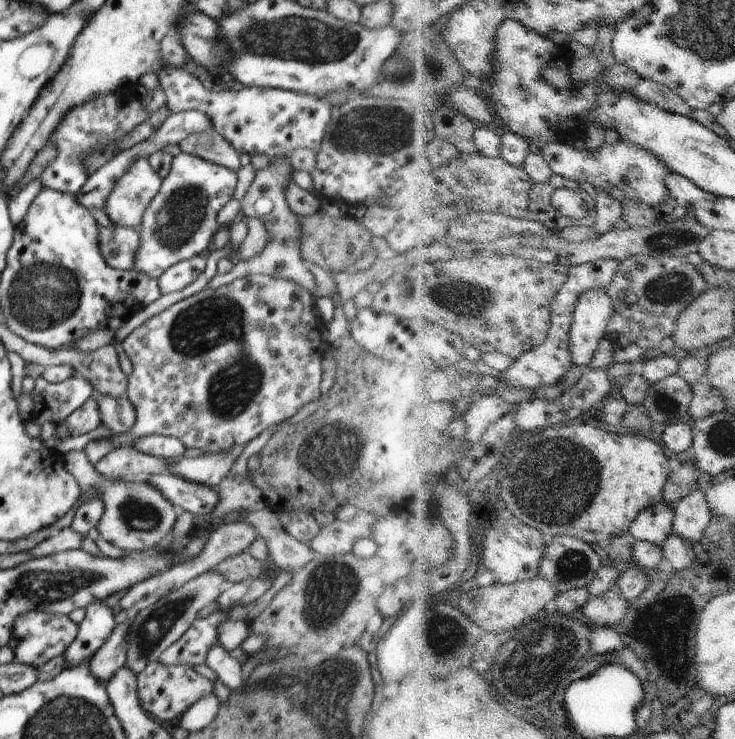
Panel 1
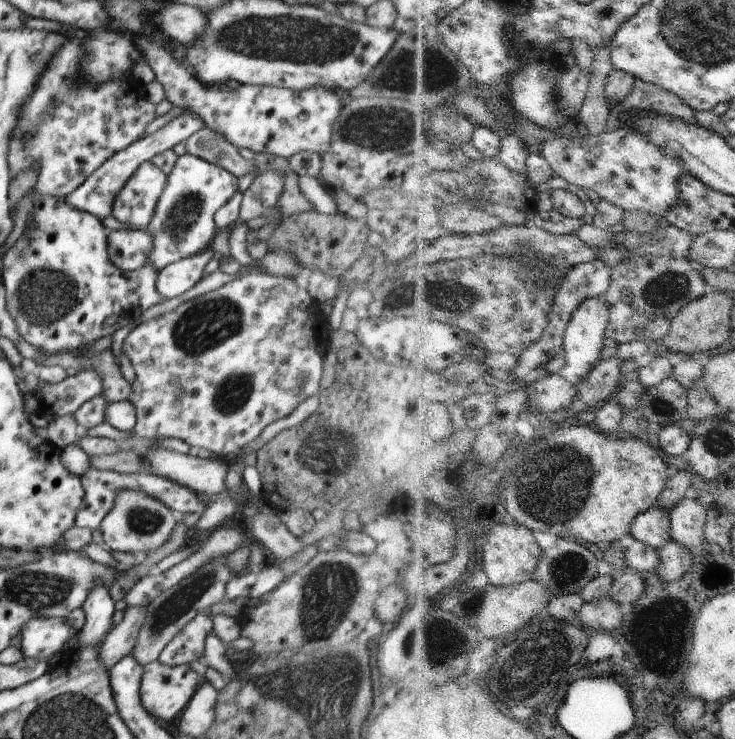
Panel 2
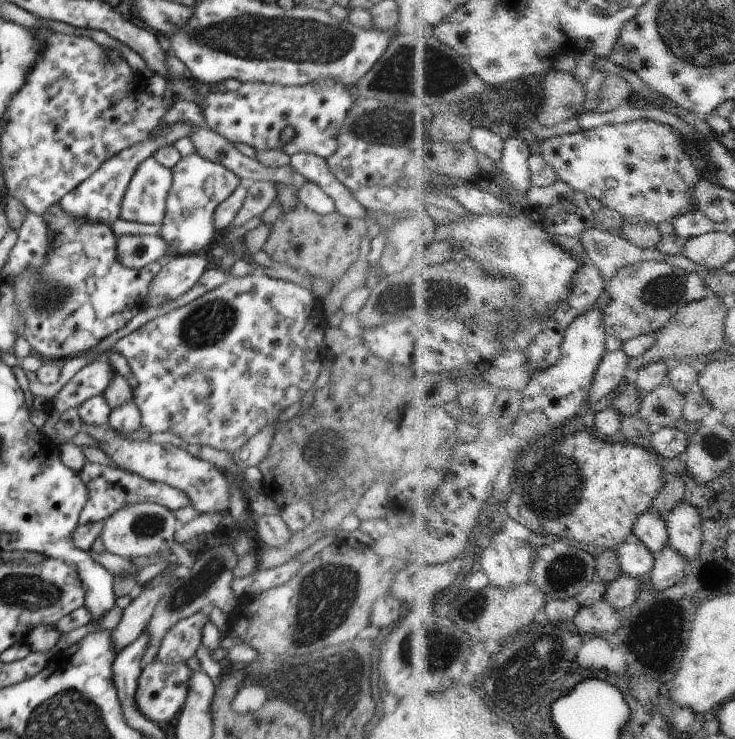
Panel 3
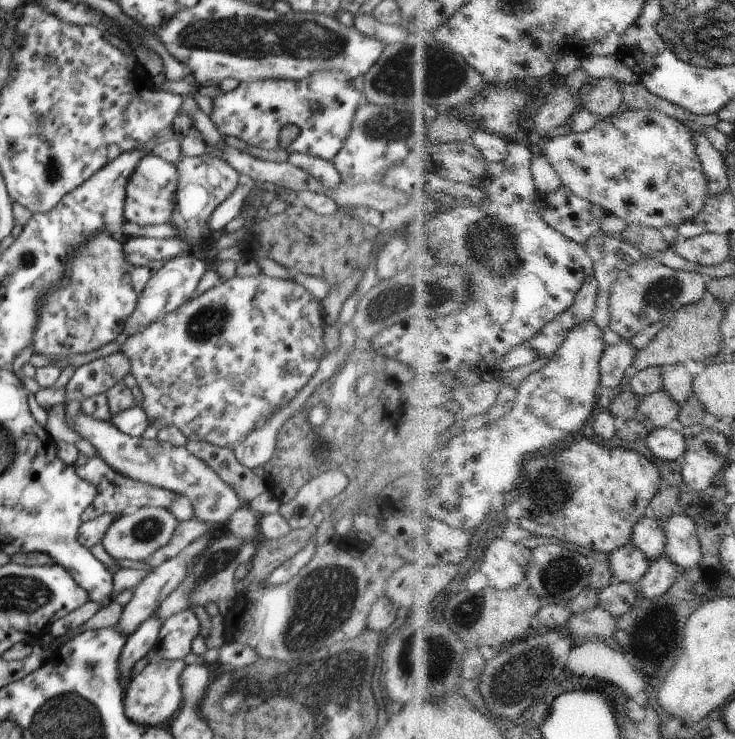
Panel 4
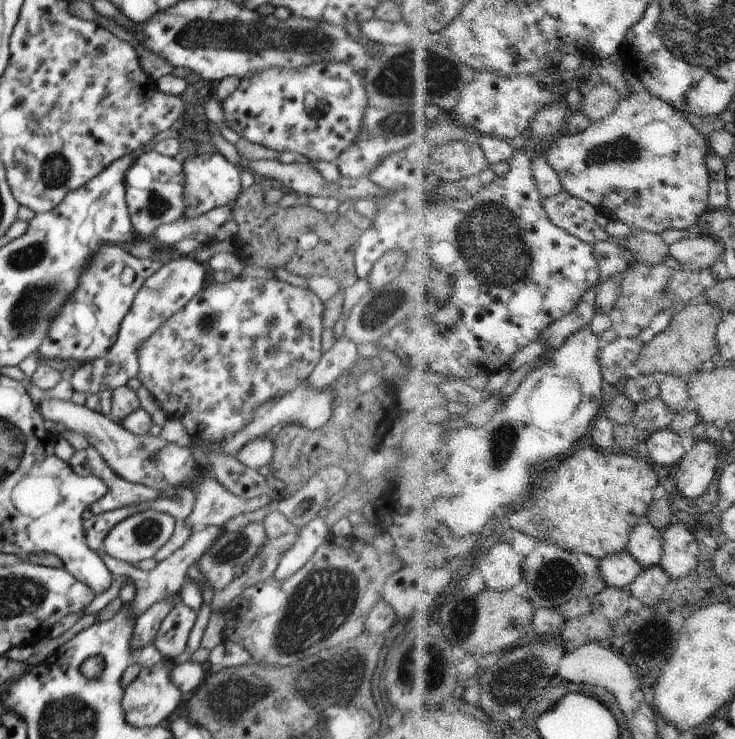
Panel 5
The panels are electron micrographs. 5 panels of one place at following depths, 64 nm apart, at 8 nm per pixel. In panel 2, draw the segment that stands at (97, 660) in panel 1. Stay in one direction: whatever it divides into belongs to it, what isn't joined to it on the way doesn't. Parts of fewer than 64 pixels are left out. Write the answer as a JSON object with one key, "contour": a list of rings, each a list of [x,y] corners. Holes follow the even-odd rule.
{"contour":[[[128,607],[124,618],[104,637],[99,648],[99,662],[110,672],[111,668],[131,654],[141,624],[145,619],[146,607]]]}

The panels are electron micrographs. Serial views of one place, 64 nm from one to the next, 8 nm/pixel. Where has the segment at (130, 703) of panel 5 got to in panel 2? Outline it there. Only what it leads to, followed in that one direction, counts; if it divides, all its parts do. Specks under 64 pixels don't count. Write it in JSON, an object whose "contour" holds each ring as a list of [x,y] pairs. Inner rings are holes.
{"contour":[[[159,660],[152,661],[143,667],[143,675],[139,688],[139,695],[144,708],[158,720],[170,723],[176,714],[186,708],[191,696],[198,687],[205,682],[205,678],[190,669],[190,665],[165,665]]]}

